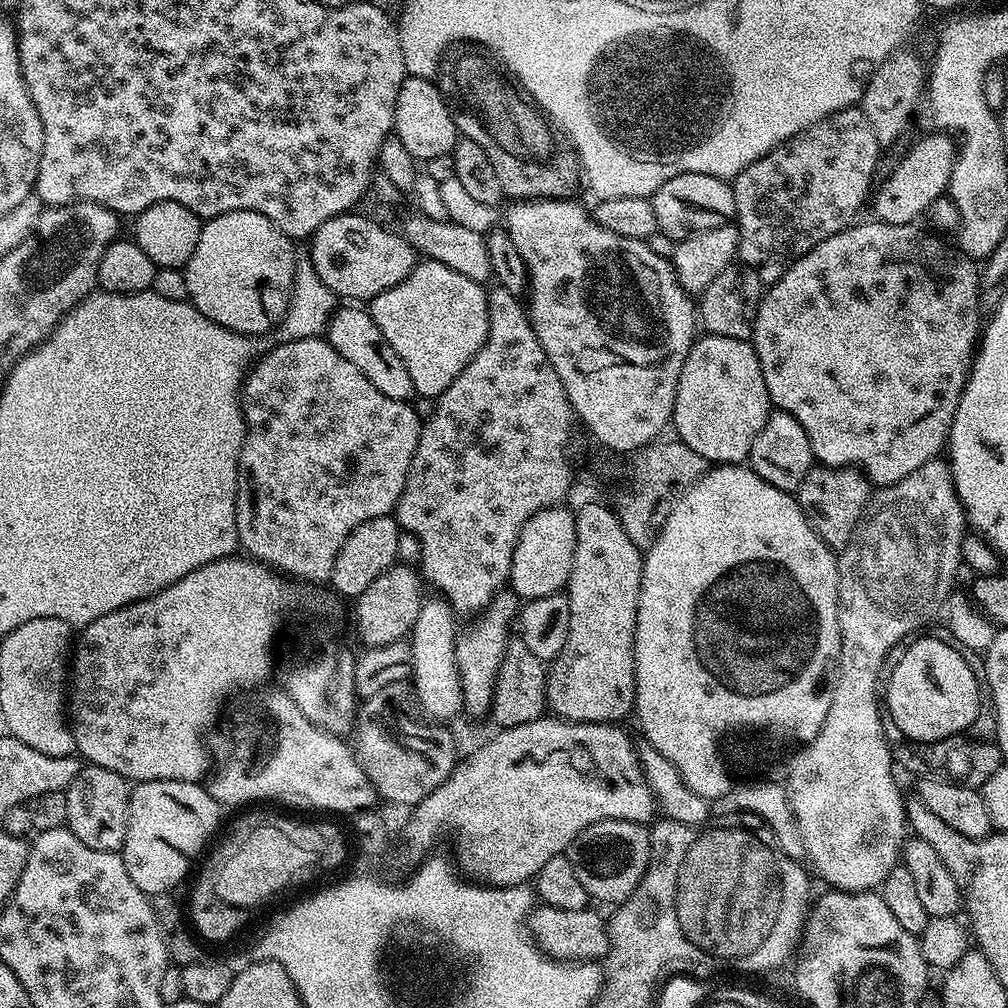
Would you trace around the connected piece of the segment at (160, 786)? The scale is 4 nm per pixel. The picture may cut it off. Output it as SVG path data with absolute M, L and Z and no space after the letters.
M145 780L132 788L128 829L122 855L134 886L151 898L171 893L188 876L192 859L203 850L220 824L222 805L203 783Z

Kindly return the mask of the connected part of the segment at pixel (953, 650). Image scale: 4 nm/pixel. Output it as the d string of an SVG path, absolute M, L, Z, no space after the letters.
M935 634L923 636L916 638L921 638L921 640L913 639L905 647L901 660L894 665L892 672L887 673L888 704L886 700L886 716L887 719L891 720L893 729L897 733L900 731L905 736L905 738L903 737L905 741L933 744L951 736L967 733L969 731L967 728L980 716L982 697L978 690L978 682L974 678L974 670L970 670L964 652L956 644L942 642Z

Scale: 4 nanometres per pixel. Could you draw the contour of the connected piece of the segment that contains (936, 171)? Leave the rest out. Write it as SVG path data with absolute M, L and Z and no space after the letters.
M932 130L929 136L922 137L893 166L892 173L881 182L880 189L878 184L870 200L870 208L872 204L872 212L876 215L873 217L881 224L910 224L919 221L919 216L923 217L932 204L947 193L957 151L957 141L939 130Z

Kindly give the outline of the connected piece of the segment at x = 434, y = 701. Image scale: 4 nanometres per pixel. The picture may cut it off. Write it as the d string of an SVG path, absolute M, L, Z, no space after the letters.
M443 598L425 599L418 610L418 618L410 633L412 658L410 680L414 685L414 700L423 715L432 722L452 722L456 715L464 712L462 682L456 665L457 613Z

